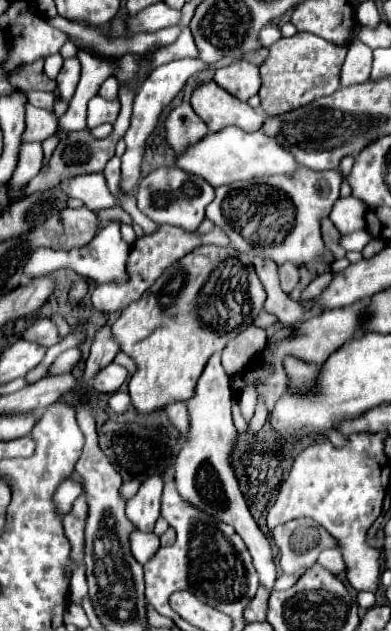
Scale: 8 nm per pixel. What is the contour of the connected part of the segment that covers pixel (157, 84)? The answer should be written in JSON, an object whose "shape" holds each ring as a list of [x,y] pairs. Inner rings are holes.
{"shape":[[[181,59],[181,61],[171,61],[167,65],[161,65],[157,69],[153,69],[153,73],[149,75],[149,79],[141,85],[139,93],[135,95],[133,101],[133,117],[131,117],[131,127],[127,131],[127,135],[123,137],[127,143],[127,151],[121,157],[121,185],[119,191],[125,195],[133,195],[139,181],[141,181],[141,163],[143,163],[143,155],[145,155],[145,147],[147,147],[147,139],[149,135],[155,131],[161,113],[171,105],[171,101],[175,99],[175,95],[183,89],[183,85],[187,83],[187,79],[191,75],[195,75],[197,71],[207,69],[207,63],[199,61],[199,59]]]}

